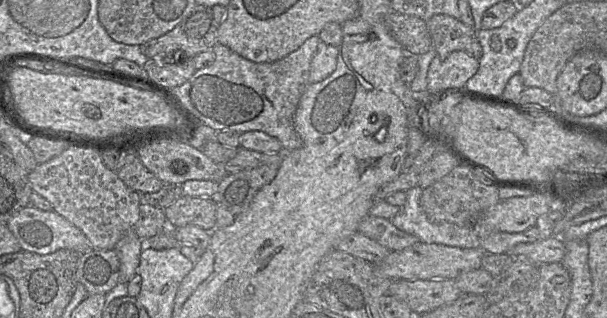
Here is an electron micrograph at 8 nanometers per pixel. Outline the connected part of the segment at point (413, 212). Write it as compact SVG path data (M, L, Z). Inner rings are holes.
M415 186L406 191L406 201L390 222L399 230L417 236L421 242L459 248L478 248L480 239L471 226L459 226L450 222L429 221L420 205L423 189Z

